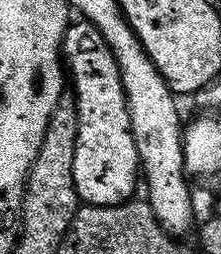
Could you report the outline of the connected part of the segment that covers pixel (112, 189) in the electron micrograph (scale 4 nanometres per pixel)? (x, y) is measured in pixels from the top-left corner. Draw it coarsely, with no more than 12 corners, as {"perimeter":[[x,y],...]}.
{"perimeter":[[89,22],[62,40],[78,107],[82,204],[135,195],[140,161],[112,50]]}

